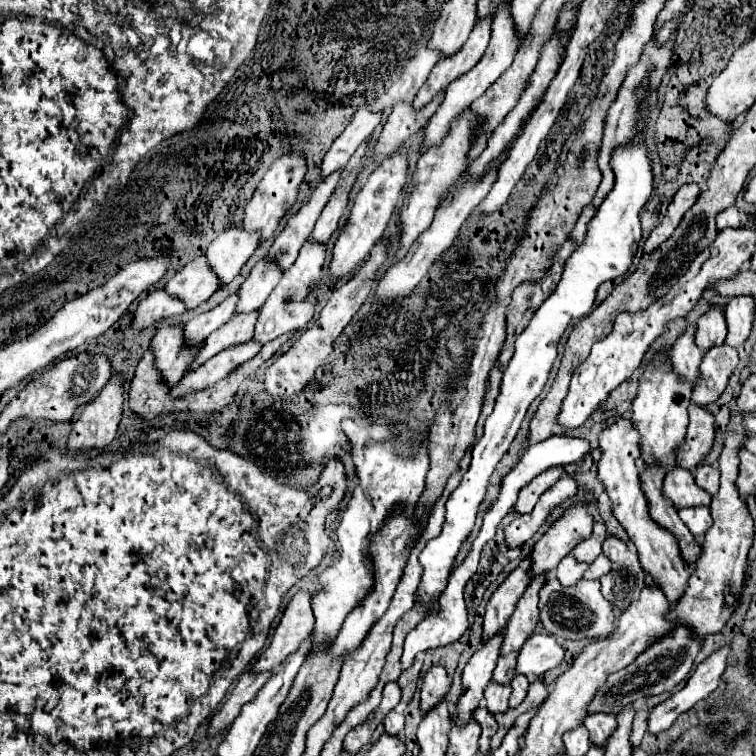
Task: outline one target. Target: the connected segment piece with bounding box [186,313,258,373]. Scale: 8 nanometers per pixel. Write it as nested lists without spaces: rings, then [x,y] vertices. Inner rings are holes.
[[[248,313],[244,317],[232,317],[216,333],[212,333],[212,337],[208,337],[208,341],[204,341],[202,349],[198,351],[196,359],[190,363],[186,373],[198,369],[200,365],[204,365],[208,359],[212,359],[214,355],[222,353],[224,349],[234,347],[234,345],[242,345],[244,341],[250,341],[256,317],[258,317],[258,313]]]

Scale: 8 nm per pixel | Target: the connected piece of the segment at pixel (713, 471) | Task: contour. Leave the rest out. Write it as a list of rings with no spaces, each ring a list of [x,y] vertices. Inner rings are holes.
[[[700,465],[694,469],[694,479],[696,485],[702,487],[704,491],[708,491],[710,495],[716,495],[718,489],[718,479],[720,479],[720,471],[712,465]]]

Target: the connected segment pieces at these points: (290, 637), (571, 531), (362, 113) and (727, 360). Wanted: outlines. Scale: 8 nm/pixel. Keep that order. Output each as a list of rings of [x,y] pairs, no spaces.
[[[298,591],[286,605],[286,611],[280,617],[280,623],[274,631],[272,643],[260,653],[252,671],[274,671],[290,653],[294,653],[300,643],[314,629],[312,613],[312,595],[314,591]]]
[[[574,505],[572,509],[568,509],[564,517],[556,521],[534,545],[530,579],[546,571],[554,571],[564,555],[568,555],[580,541],[590,537],[592,523],[594,519],[588,515],[586,505]]]
[[[366,105],[358,107],[350,125],[342,131],[340,137],[334,139],[330,151],[324,155],[322,177],[328,177],[328,173],[332,175],[334,171],[346,167],[354,151],[374,133],[378,125],[380,125],[380,113],[372,113]]]
[[[720,345],[704,353],[700,363],[700,381],[692,391],[692,403],[706,407],[714,403],[726,389],[732,371],[738,365],[736,349],[728,349],[728,345]]]

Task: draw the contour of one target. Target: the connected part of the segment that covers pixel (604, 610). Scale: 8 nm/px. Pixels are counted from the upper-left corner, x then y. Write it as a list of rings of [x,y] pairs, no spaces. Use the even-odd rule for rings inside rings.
[[[600,555],[588,567],[588,571],[584,573],[584,579],[572,587],[560,585],[560,581],[554,575],[548,577],[544,587],[540,589],[540,605],[538,605],[540,621],[542,621],[544,629],[554,637],[562,637],[562,639],[570,639],[570,641],[608,637],[614,631],[614,621],[616,621],[616,617],[612,613],[612,605],[600,593],[600,581],[586,581],[586,579],[600,579],[610,569],[612,569],[612,565],[610,565],[608,557]]]

